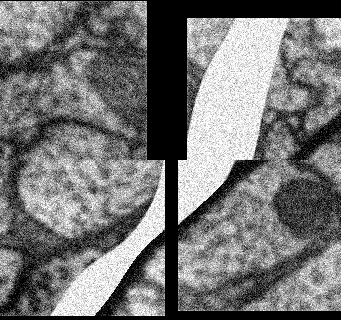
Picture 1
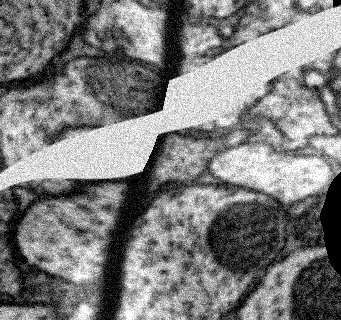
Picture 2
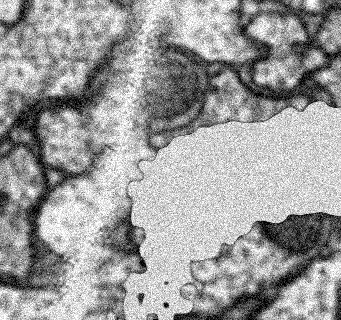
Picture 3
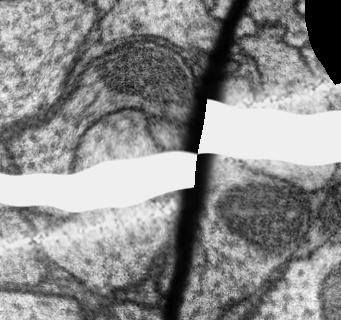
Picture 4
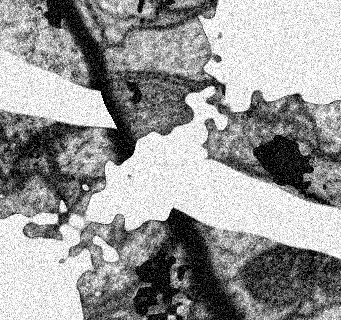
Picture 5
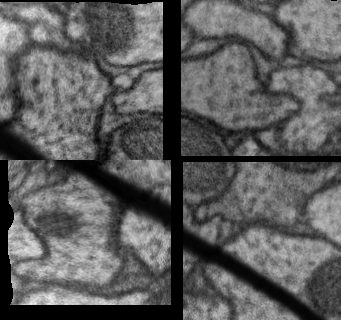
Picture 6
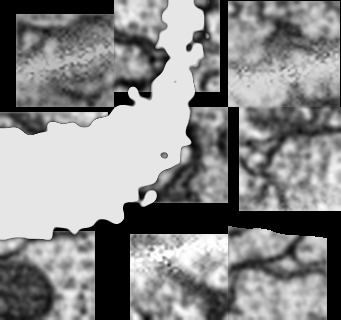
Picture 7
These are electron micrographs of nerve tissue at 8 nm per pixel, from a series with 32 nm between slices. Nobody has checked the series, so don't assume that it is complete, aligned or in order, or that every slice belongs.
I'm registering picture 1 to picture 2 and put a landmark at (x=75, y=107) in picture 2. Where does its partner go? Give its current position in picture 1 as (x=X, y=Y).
(x=79, y=103)

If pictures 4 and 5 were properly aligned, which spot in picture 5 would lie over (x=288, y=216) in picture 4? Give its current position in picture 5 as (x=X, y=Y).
(x=293, y=277)

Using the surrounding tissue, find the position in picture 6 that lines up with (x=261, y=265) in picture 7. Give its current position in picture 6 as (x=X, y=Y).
(x=225, y=41)

